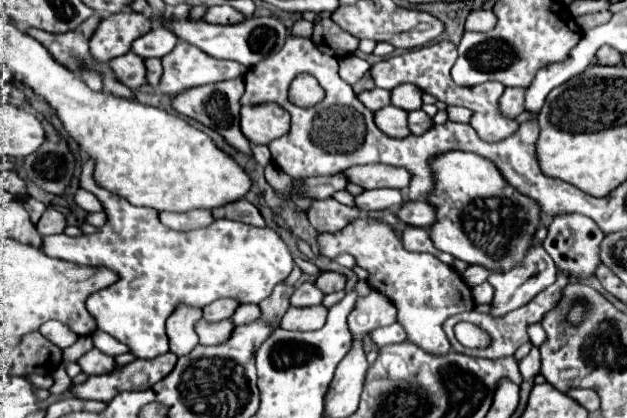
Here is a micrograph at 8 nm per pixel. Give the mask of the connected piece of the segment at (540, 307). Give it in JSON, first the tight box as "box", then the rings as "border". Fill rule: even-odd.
{"box":[444,272,570,360],"border":[[[558,272],[556,282],[554,282],[550,288],[542,290],[534,300],[530,300],[530,302],[524,304],[522,308],[512,310],[512,312],[508,312],[506,316],[500,316],[500,318],[494,318],[494,316],[490,316],[490,314],[480,314],[480,312],[476,312],[476,310],[472,310],[472,312],[462,312],[462,314],[450,316],[450,318],[444,322],[444,332],[446,332],[446,336],[448,336],[450,344],[452,344],[452,348],[454,348],[456,352],[460,352],[460,354],[466,354],[466,356],[472,356],[472,358],[490,358],[490,360],[512,356],[512,354],[514,354],[522,344],[528,344],[528,342],[530,342],[530,338],[528,338],[528,334],[526,334],[526,326],[528,326],[528,324],[534,324],[534,322],[540,322],[542,316],[558,304],[560,290],[562,290],[568,282],[570,282],[568,276],[566,276],[564,272]],[[460,320],[464,320],[464,322],[472,322],[472,324],[478,324],[482,330],[486,330],[486,332],[492,336],[492,344],[490,344],[488,348],[482,348],[482,350],[464,348],[464,346],[454,338],[454,324],[460,322]]]}

